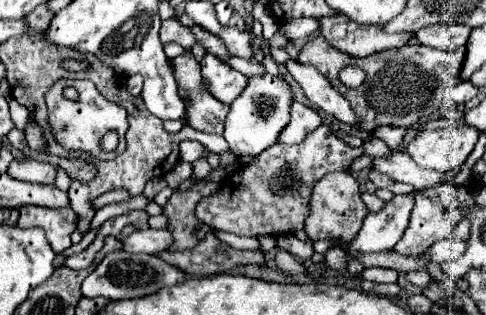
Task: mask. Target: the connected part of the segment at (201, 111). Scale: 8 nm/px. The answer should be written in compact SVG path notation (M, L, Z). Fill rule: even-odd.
M188 53L172 59L172 73L178 83L178 93L186 105L186 123L198 131L222 135L228 105L220 103L208 93L208 89L204 89L200 63L194 55Z

